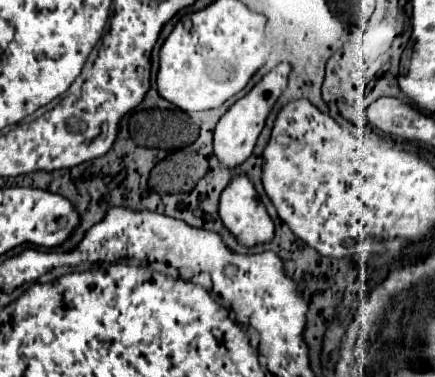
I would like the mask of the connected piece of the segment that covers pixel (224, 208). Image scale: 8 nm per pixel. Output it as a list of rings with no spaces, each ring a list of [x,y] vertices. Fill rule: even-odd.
[[[236,175],[220,197],[220,217],[224,225],[244,243],[266,243],[274,235],[274,223],[248,175]]]

